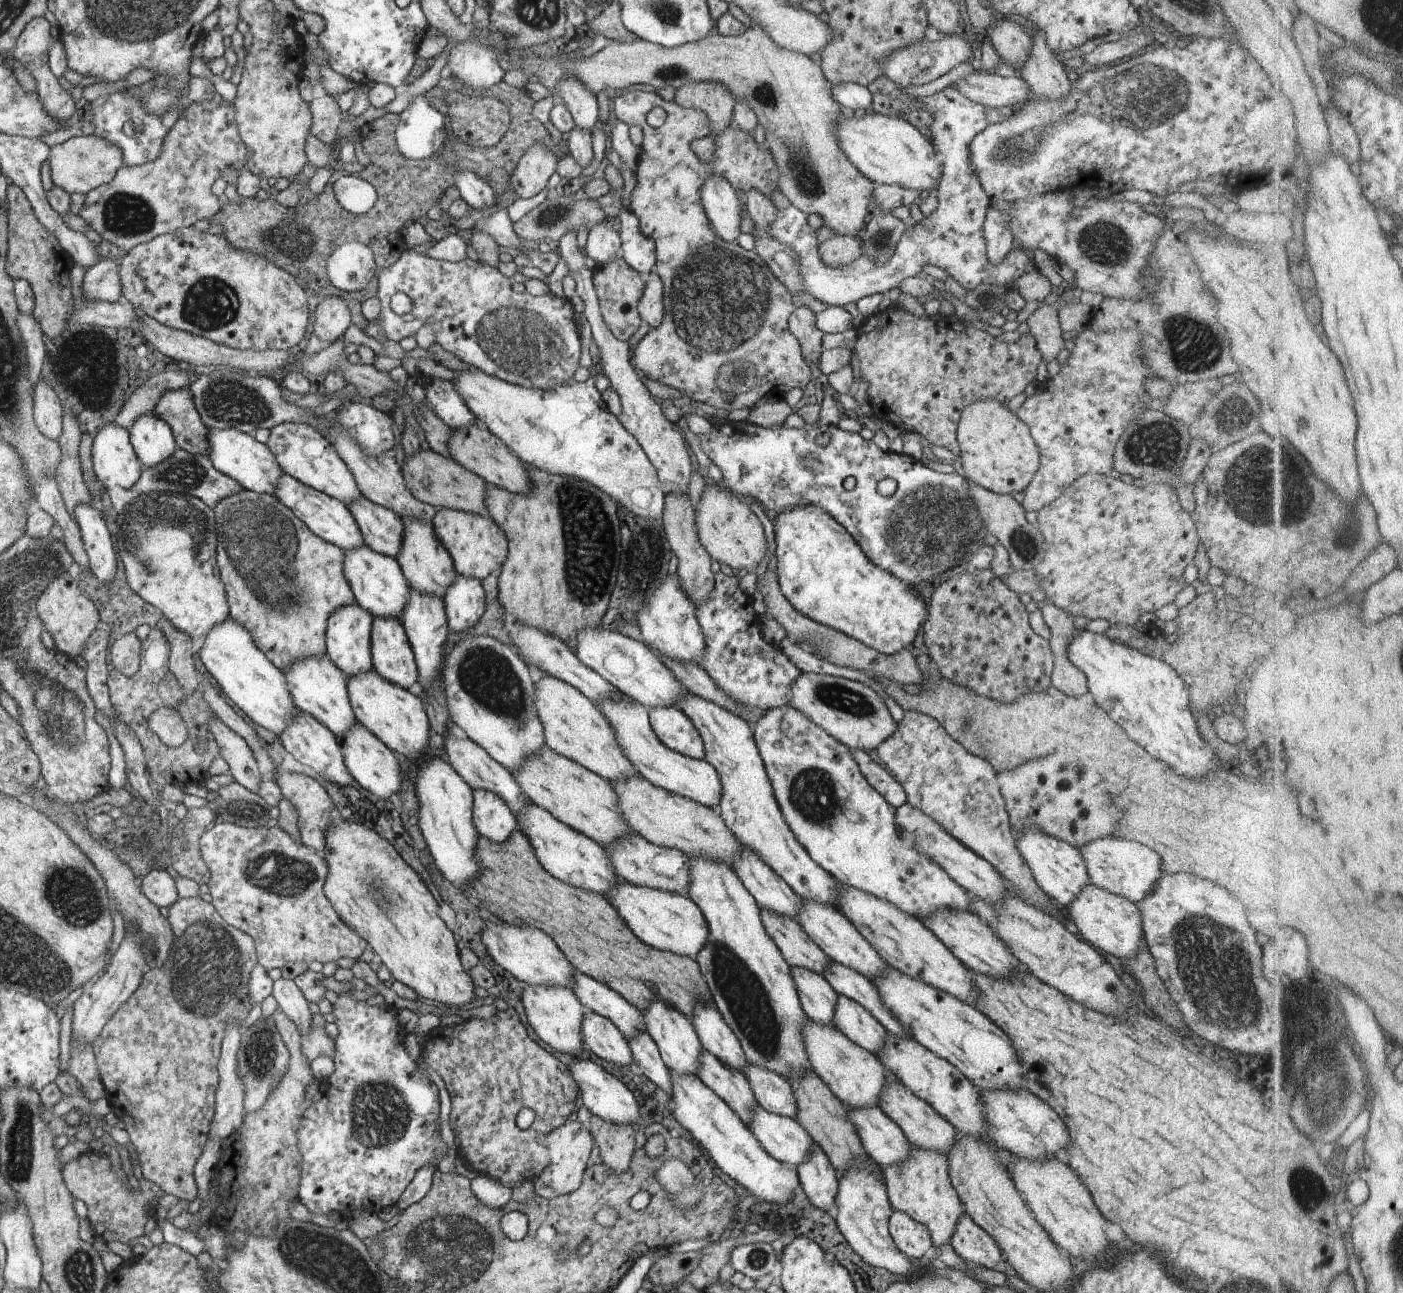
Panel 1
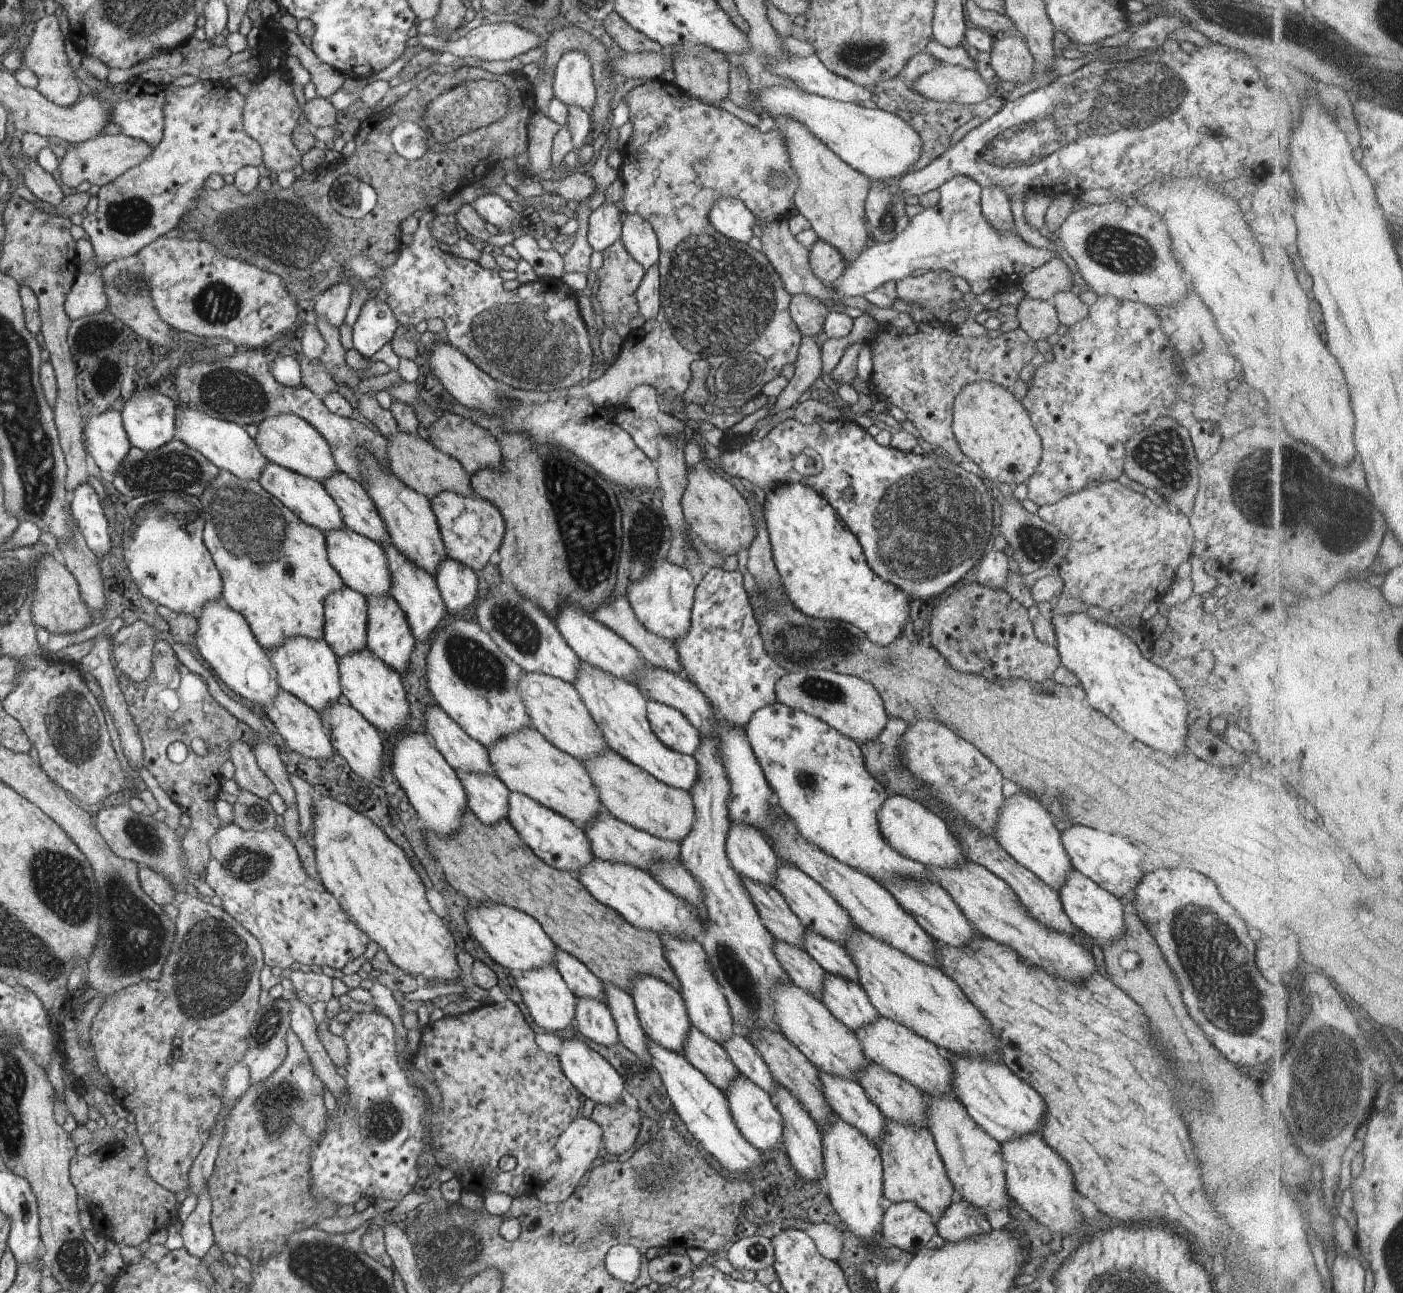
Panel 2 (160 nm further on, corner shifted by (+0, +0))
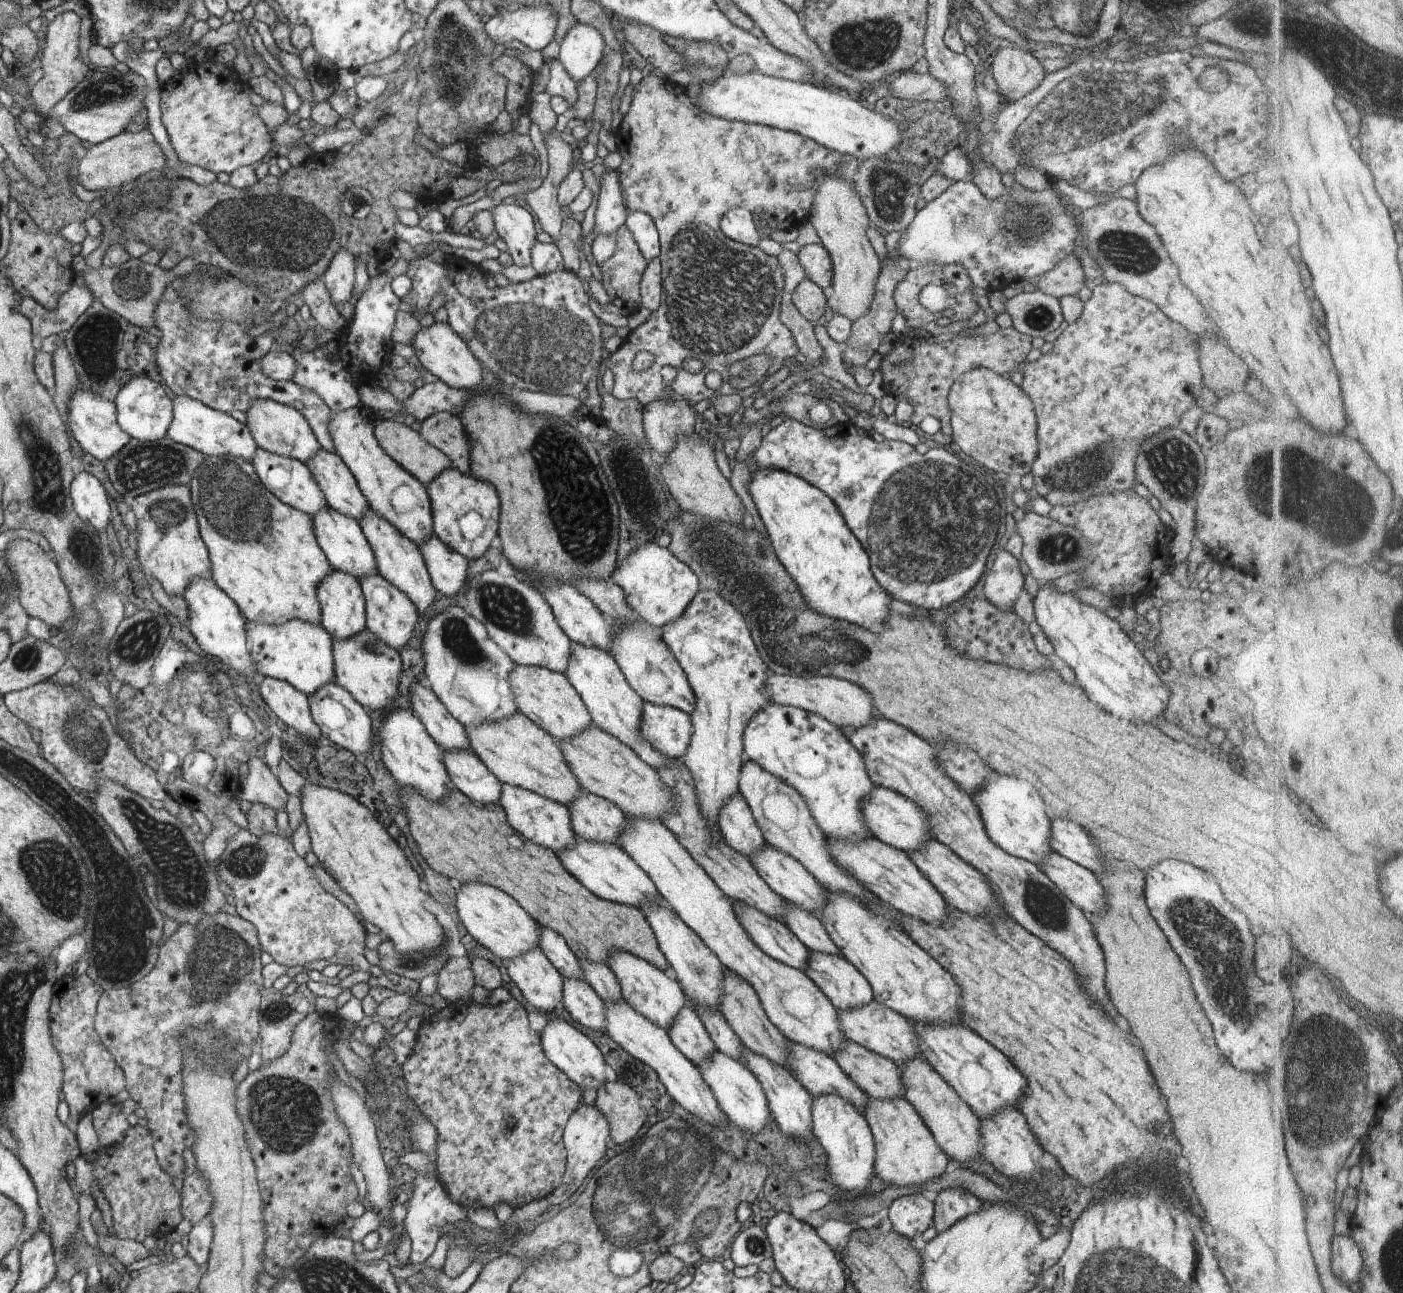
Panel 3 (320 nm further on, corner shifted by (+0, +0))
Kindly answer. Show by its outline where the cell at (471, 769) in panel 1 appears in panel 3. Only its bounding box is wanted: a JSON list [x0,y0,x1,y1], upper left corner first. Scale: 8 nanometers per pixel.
[410,680,472,751]

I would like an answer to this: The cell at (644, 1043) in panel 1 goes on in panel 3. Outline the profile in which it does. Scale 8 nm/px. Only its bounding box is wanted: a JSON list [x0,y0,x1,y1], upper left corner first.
[580,959,621,1001]

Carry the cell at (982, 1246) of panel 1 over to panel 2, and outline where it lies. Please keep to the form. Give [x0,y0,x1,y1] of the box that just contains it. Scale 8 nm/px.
[934,1200,987,1243]

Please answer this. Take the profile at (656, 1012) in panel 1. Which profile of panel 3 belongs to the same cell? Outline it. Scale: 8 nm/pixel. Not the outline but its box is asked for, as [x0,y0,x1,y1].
[607,949,687,1031]

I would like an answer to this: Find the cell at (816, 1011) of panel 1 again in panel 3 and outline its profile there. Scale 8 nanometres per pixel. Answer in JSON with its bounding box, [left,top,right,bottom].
[732,899,809,971]

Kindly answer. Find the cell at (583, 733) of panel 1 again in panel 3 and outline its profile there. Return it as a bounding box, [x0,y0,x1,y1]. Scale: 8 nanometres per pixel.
[509,665,593,740]

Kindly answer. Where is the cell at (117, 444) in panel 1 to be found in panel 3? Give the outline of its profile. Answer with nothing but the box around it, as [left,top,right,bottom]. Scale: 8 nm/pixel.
[67,386,131,462]

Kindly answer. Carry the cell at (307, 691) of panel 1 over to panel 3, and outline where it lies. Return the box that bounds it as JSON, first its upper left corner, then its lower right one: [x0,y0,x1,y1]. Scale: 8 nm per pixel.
[247,619,335,696]

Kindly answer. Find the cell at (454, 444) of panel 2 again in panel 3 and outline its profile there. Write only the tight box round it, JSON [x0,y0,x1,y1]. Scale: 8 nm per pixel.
[419,412,470,473]

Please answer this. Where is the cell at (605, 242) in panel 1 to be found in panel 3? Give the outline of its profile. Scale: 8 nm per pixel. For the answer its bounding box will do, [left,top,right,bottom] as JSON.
[595,168,629,235]

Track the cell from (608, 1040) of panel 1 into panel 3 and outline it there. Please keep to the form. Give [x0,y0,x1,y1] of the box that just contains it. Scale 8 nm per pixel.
[562,977,605,1032]

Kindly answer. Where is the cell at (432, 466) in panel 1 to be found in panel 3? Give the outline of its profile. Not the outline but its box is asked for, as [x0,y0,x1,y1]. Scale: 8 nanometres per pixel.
[376,419,452,486]

